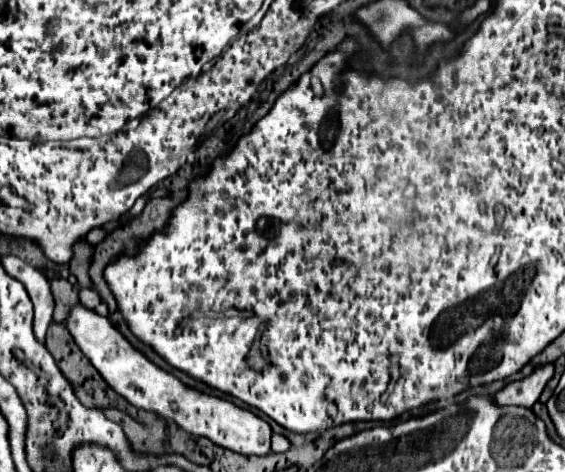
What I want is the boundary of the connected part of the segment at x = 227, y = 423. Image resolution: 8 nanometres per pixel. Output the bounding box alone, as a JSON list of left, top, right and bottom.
[66,303,272,455]

